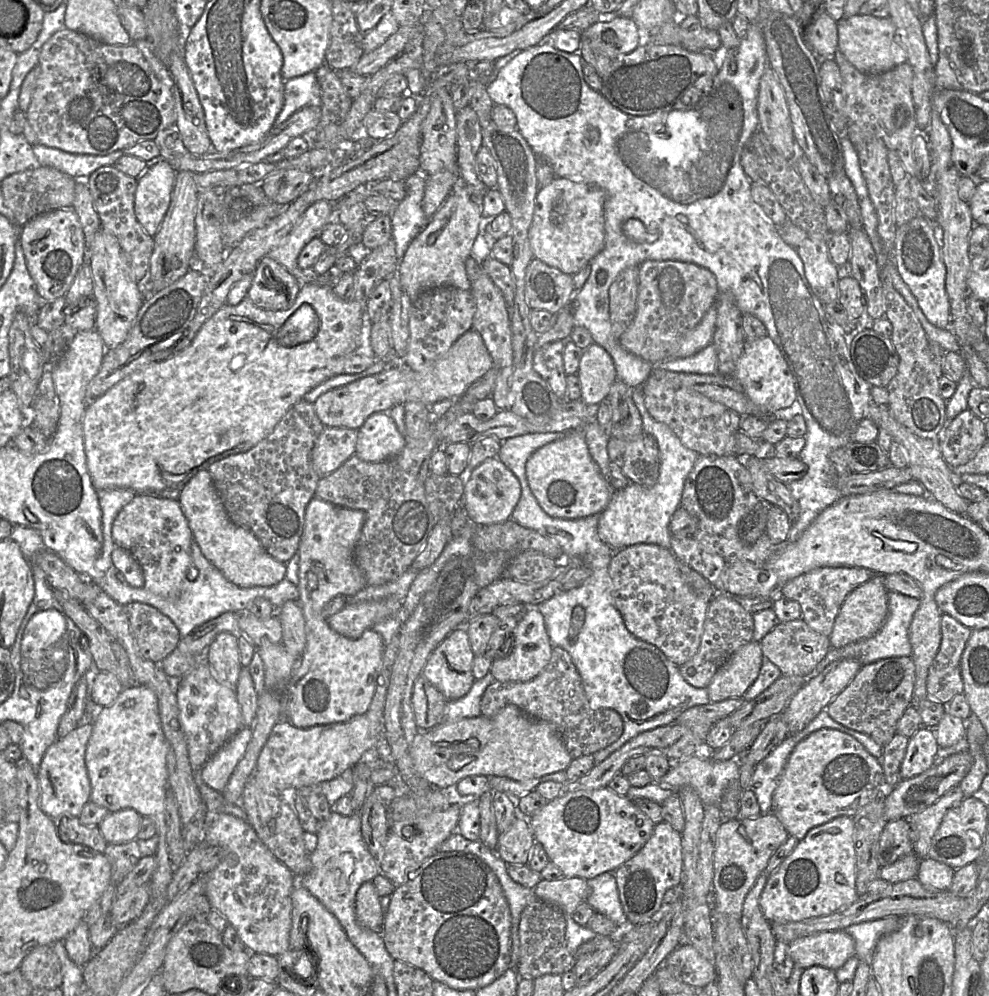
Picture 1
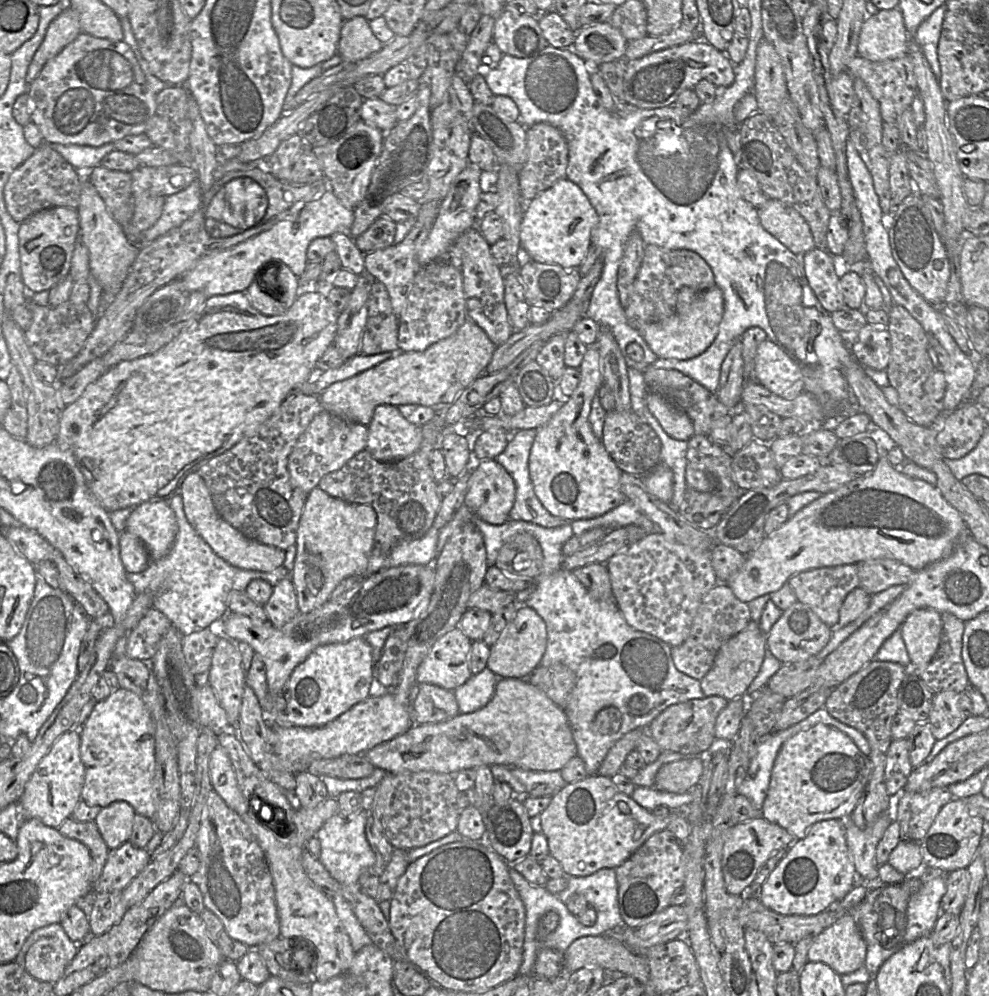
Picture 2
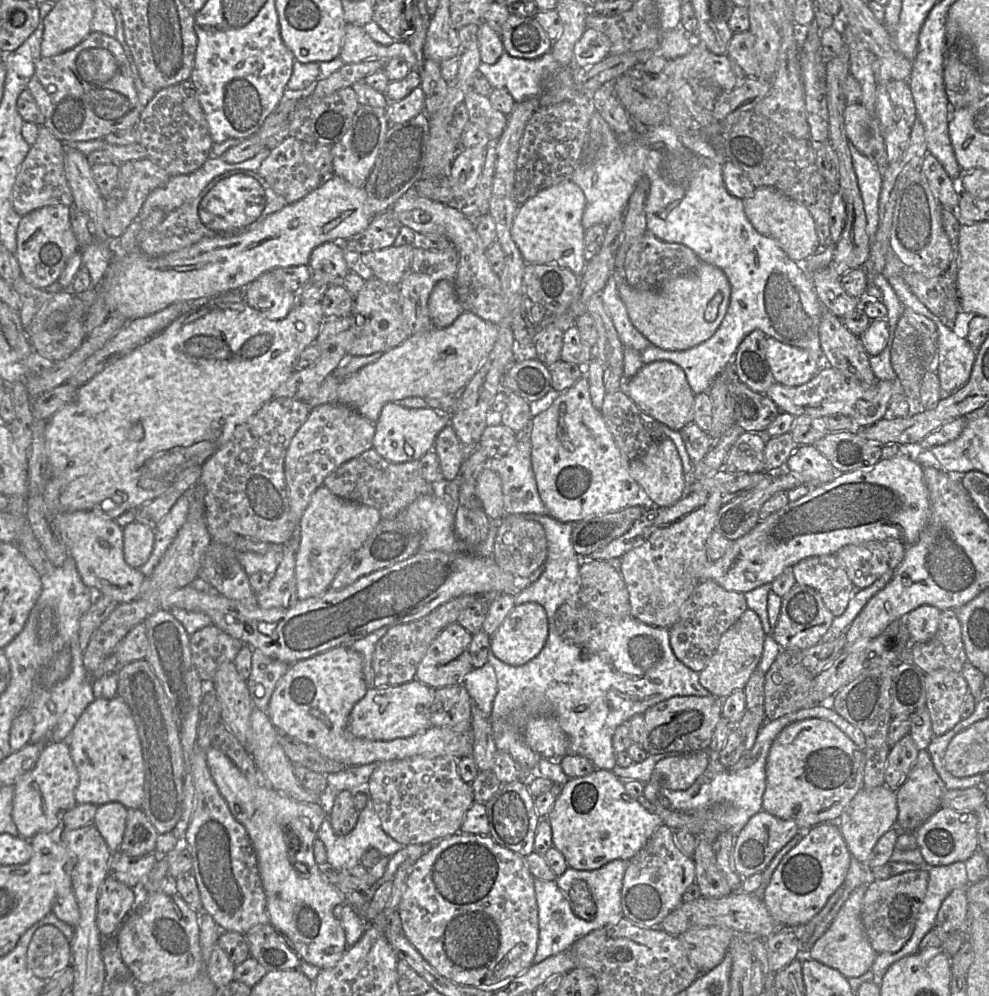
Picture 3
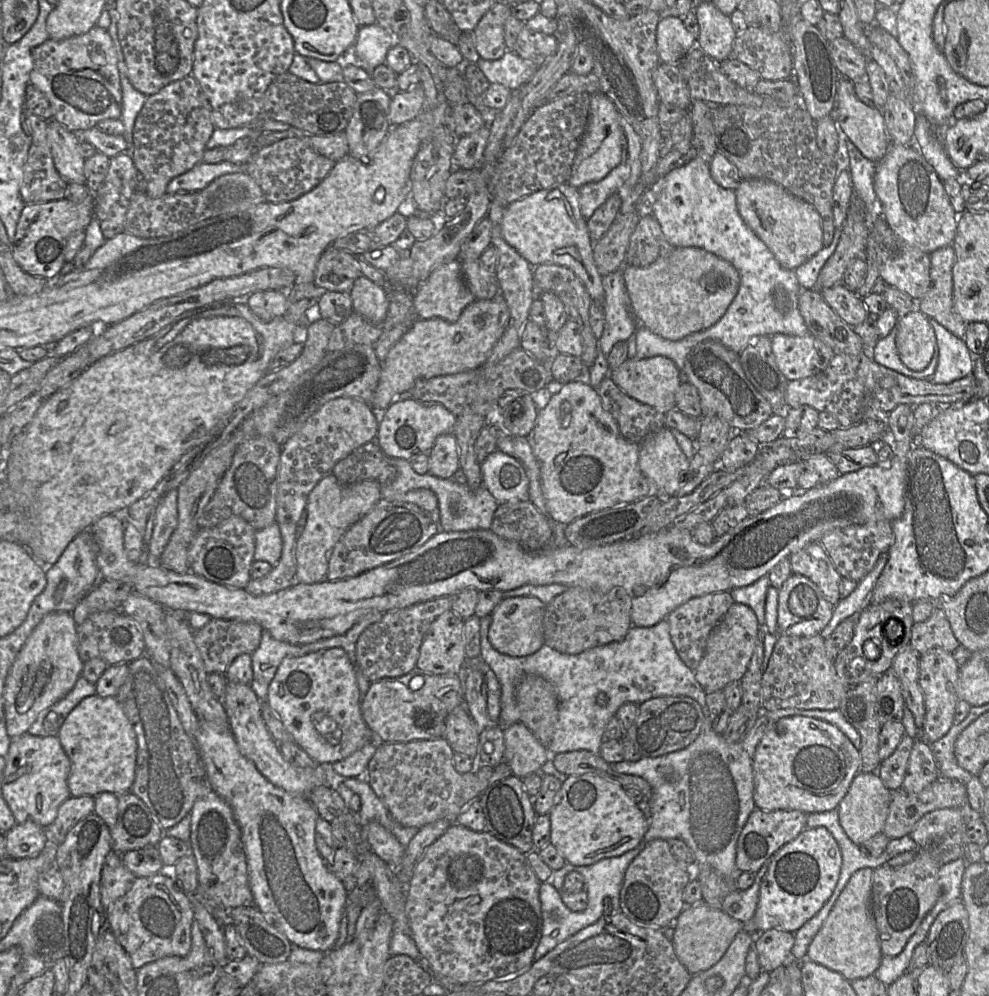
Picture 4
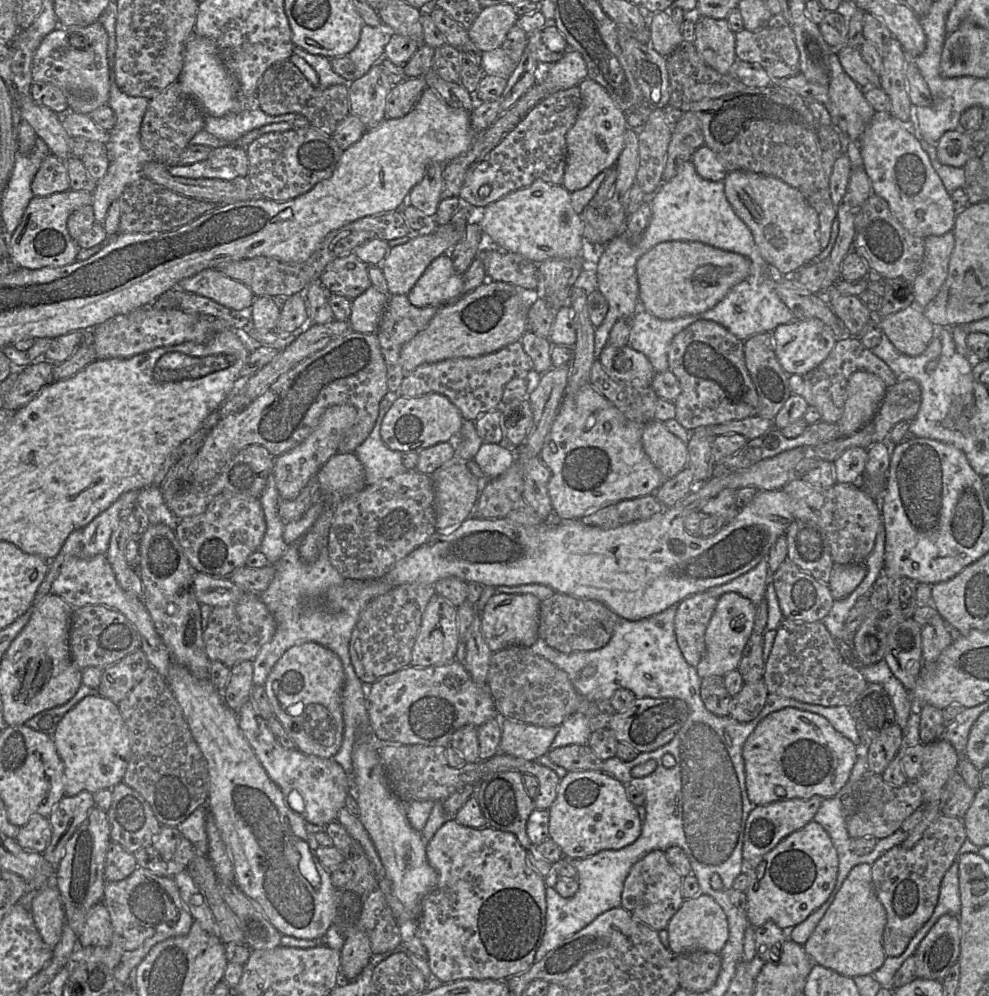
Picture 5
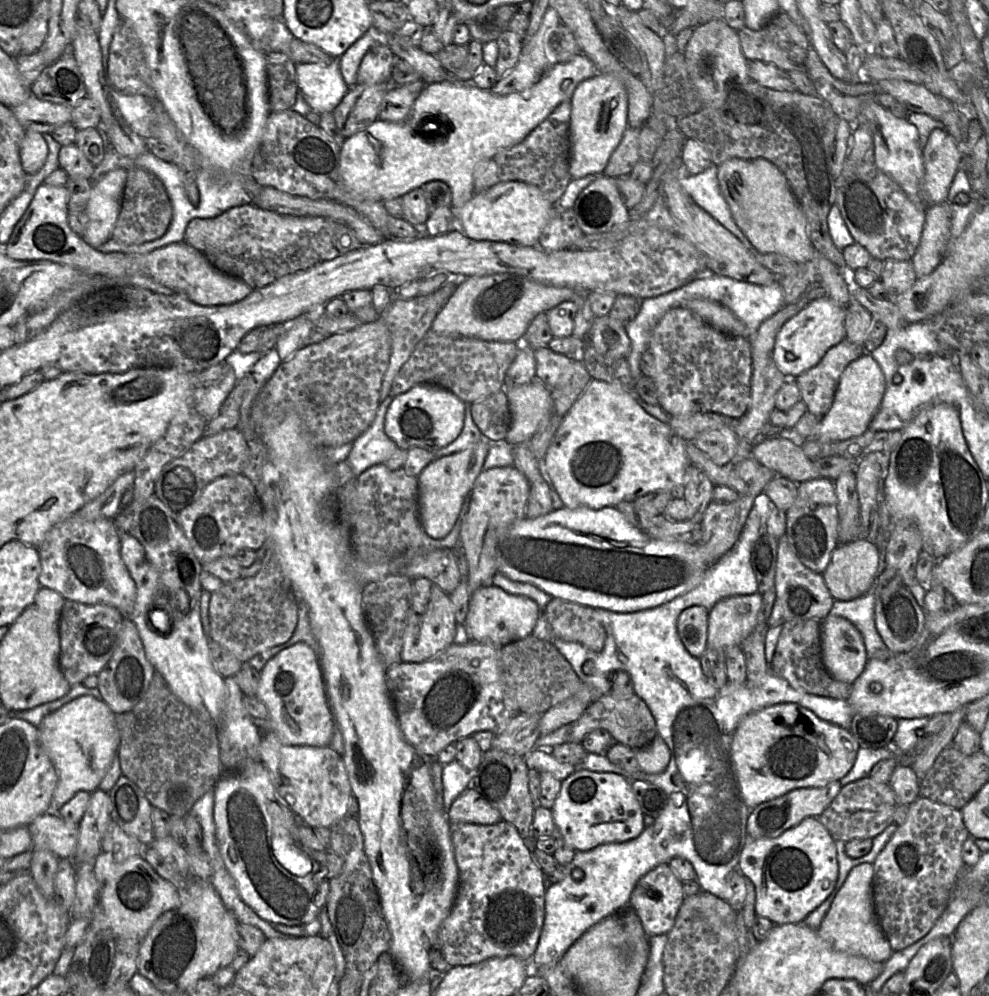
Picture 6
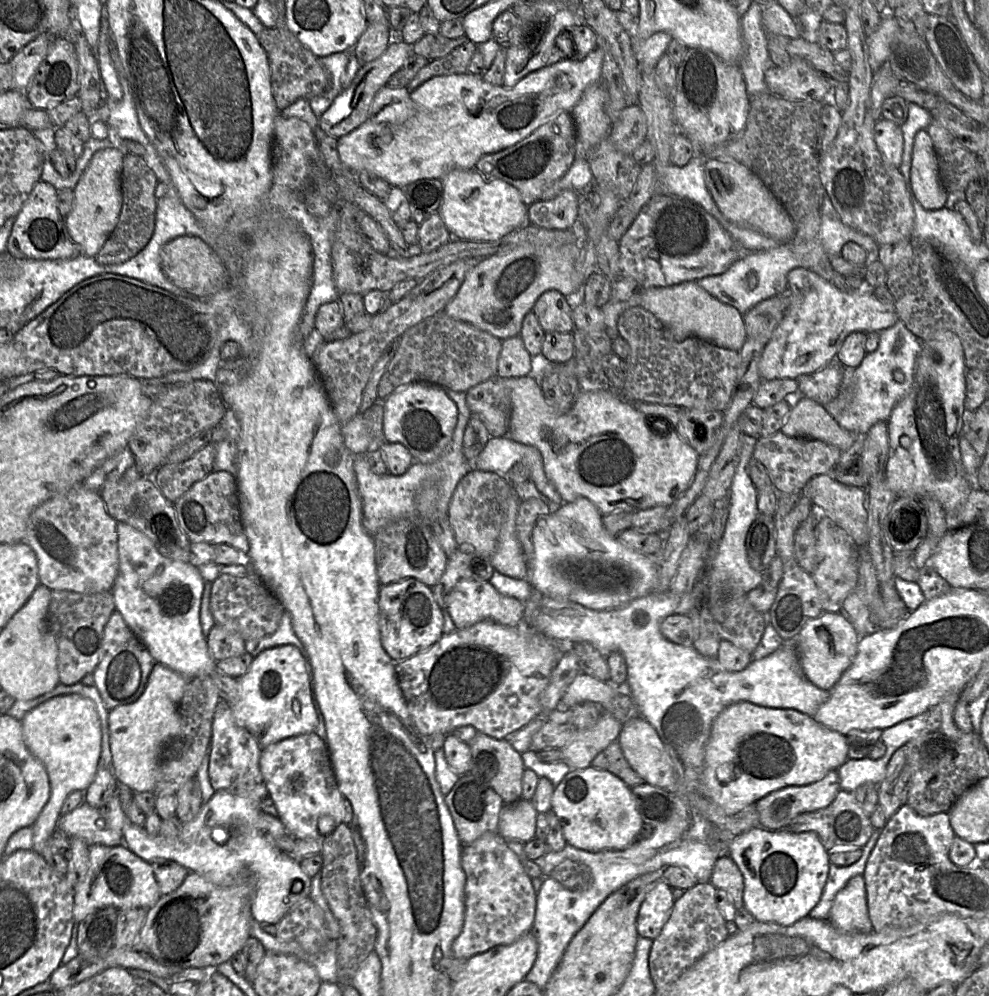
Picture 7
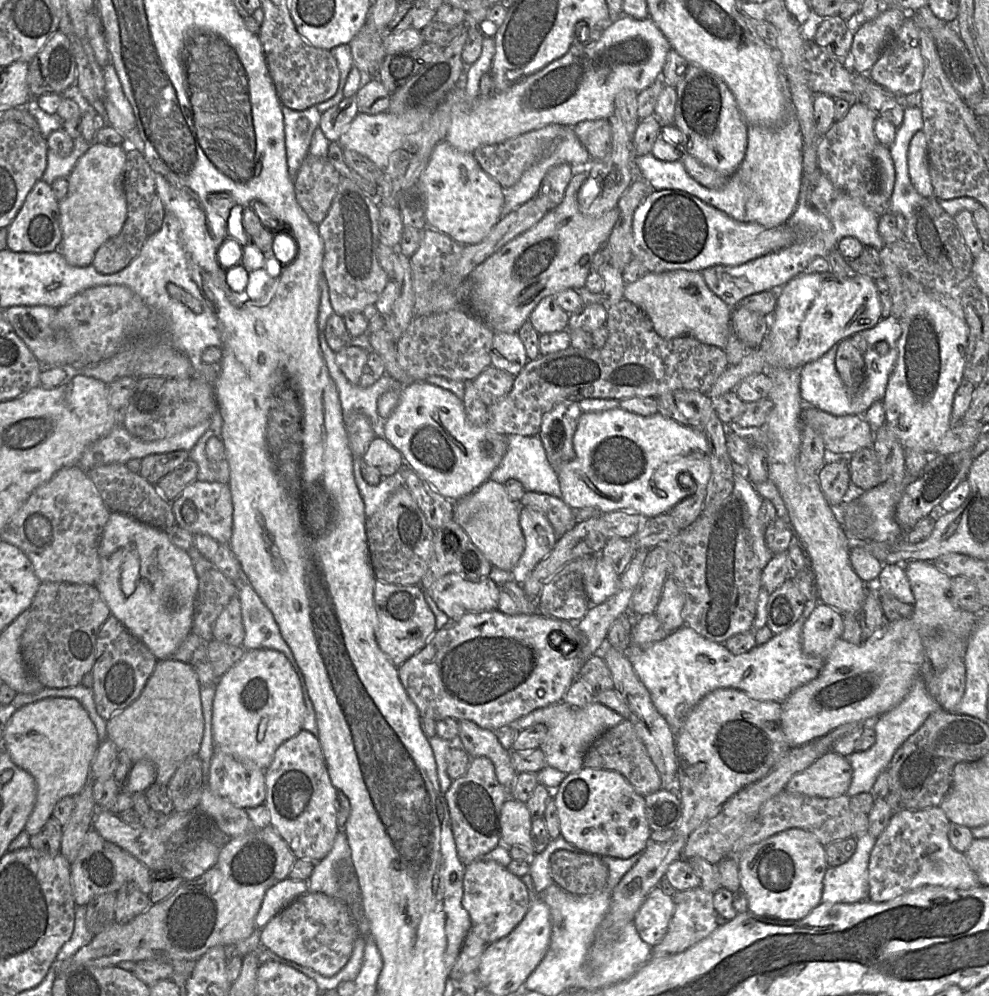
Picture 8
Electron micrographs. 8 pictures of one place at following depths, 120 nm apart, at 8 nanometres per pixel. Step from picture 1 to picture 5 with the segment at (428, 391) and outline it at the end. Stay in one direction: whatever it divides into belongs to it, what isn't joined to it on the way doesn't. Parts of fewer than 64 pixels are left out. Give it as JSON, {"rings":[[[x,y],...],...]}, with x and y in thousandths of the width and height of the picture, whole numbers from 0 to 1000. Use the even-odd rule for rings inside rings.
{"rings":[[[492,281],[460,302],[446,307],[432,328],[406,348],[404,362],[408,379],[428,365],[483,358],[526,342],[534,331],[534,310],[540,297],[544,297],[542,291],[532,292],[509,282]]]}

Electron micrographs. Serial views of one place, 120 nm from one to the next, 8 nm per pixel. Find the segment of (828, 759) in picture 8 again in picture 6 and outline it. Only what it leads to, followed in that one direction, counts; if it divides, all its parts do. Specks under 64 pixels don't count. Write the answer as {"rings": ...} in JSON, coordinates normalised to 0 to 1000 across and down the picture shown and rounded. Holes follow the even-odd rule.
{"rings":[[[841,784],[833,790],[806,791],[787,801],[763,809],[758,812],[756,817],[755,840],[761,842],[786,841],[814,821],[826,821],[840,807],[850,793],[850,790],[849,784]]]}

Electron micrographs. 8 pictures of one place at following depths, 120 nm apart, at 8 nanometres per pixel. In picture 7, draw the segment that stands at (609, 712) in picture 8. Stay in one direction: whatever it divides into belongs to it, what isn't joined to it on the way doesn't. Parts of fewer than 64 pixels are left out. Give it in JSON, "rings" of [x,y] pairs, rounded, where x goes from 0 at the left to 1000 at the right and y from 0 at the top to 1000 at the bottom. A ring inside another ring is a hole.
{"rings":[[[610,714],[597,732],[582,733],[579,742],[568,753],[569,764],[578,773],[598,769],[601,761],[619,745],[625,743],[630,727],[620,718]]]}

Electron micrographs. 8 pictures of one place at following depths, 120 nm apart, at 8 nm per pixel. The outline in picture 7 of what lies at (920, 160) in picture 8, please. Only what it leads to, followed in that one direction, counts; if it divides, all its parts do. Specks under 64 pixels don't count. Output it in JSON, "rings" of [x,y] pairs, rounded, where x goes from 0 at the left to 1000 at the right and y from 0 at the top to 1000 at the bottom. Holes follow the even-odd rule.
{"rings":[[[937,131],[926,134],[920,169],[920,191],[936,210],[950,210],[960,197],[949,177],[947,156]]]}

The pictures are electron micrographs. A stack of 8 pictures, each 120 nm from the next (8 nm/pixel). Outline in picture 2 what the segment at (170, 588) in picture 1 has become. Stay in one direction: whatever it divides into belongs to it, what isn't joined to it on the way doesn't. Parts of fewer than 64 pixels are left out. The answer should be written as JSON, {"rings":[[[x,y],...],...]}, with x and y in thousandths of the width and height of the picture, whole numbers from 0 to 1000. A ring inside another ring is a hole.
{"rings":[[[162,501],[138,507],[128,520],[126,532],[146,545],[153,562],[160,562],[172,553],[180,528],[170,502]]]}

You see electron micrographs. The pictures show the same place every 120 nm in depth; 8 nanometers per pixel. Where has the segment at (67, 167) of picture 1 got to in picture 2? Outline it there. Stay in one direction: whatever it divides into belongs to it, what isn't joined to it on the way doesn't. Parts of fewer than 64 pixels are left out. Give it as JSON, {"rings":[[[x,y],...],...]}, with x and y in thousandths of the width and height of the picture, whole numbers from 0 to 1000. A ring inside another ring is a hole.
{"rings":[[[114,144],[95,148],[78,145],[50,145],[62,155],[78,172],[87,174],[100,166],[106,156],[116,151]]]}

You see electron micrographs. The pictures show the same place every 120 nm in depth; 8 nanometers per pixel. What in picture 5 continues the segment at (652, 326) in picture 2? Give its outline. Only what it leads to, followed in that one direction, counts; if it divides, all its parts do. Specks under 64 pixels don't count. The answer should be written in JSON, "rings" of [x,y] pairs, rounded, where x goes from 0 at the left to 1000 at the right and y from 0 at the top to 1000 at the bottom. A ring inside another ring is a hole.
{"rings":[[[701,242],[669,243],[651,254],[643,265],[647,309],[670,321],[708,315],[721,309],[740,288],[754,281],[758,274],[759,263],[749,255]]]}

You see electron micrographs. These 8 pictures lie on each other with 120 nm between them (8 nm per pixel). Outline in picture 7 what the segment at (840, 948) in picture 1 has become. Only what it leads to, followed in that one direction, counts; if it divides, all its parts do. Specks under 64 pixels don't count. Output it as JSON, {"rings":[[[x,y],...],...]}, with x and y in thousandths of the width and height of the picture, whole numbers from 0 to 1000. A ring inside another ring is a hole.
{"rings":[[[873,879],[860,882],[846,897],[837,925],[854,937],[878,938],[884,935],[878,916]]]}

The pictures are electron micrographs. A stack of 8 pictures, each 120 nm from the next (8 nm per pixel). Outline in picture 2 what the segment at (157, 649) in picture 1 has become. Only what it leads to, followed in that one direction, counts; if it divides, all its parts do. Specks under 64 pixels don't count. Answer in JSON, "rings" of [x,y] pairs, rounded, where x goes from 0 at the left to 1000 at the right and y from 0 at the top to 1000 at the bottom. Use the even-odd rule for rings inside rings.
{"rings":[[[156,609],[150,611],[139,628],[128,637],[127,659],[151,665],[173,623]]]}

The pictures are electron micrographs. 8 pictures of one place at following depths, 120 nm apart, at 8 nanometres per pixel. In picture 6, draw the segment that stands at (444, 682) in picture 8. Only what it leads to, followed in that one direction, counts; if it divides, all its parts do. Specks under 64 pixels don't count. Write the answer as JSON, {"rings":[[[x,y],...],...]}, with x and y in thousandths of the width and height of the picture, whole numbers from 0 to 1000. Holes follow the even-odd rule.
{"rings":[[[459,645],[428,665],[404,664],[392,669],[390,687],[407,739],[420,753],[435,759],[442,760],[453,747],[460,747],[463,743],[477,739],[483,734],[496,734],[505,738],[523,717],[521,703],[511,698],[505,652],[487,645]]]}

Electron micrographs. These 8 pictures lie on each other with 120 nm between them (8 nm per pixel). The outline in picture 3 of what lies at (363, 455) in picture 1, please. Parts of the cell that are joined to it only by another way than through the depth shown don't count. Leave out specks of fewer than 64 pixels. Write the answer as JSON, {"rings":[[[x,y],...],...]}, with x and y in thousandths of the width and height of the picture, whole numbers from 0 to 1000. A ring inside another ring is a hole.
{"rings":[[[392,404],[387,408],[383,421],[379,425],[377,450],[396,465],[425,462],[431,454],[438,451],[443,436],[456,425],[455,417],[435,409],[414,411],[398,404]]]}

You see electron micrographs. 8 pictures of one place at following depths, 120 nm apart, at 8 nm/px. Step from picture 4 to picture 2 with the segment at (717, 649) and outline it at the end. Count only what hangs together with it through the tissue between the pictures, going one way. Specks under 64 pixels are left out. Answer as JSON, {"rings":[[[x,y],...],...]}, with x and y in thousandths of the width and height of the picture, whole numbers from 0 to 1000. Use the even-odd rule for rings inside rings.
{"rings":[[[759,622],[755,630],[735,643],[728,650],[719,672],[708,683],[708,689],[714,699],[729,699],[736,704],[753,700],[758,686],[766,677],[775,654],[774,637],[766,627]]]}

